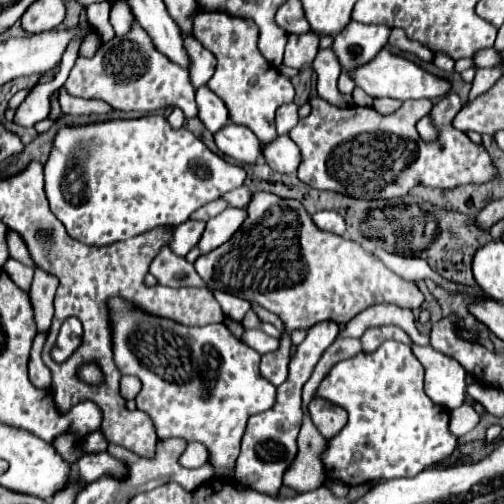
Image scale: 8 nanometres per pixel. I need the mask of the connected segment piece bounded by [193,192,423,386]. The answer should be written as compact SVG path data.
M255 192L247 212L249 220L243 222L241 230L223 246L199 256L193 266L211 288L257 302L281 318L285 333L280 347L273 354L265 354L259 366L273 386L287 378L293 330L309 330L323 320L347 324L361 310L383 302L409 310L421 308L423 294L415 282L399 278L357 242L319 230L299 200Z

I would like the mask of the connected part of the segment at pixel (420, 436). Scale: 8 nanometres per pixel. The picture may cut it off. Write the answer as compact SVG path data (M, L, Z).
M383 342L371 354L357 354L353 358L341 360L323 378L317 388L317 396L343 406L349 414L343 430L327 440L327 448L321 454L326 478L341 480L353 487L361 482L377 482L389 478L413 478L421 470L447 460L457 448L457 438L449 434L449 414L447 408L437 406L423 392L423 366L413 356L411 348L401 342Z

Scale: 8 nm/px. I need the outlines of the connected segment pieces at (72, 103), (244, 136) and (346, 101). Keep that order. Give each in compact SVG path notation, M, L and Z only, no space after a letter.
M65 88L59 90L59 104L61 104L61 110L67 114L107 114L107 112L113 112L113 108L109 104L105 104L105 102L91 104L89 100L71 96Z
M233 122L225 124L215 134L215 144L225 156L243 164L255 162L261 154L261 142L255 138L255 134L249 132L245 126L237 126Z
M319 50L313 68L317 72L317 92L321 98L325 98L327 102L335 104L335 106L351 106L353 100L351 96L343 96L337 90L337 78L341 72L341 66L337 62L337 58L333 56L333 50Z

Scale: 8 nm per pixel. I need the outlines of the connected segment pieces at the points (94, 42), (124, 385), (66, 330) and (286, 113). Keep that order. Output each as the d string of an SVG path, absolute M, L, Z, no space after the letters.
M88 34L82 43L78 57L86 57L91 58L95 55L95 52L98 50L100 46L100 36L98 34Z
M123 376L121 378L121 396L125 398L125 400L131 400L131 398L135 398L135 394L139 392L139 386L141 382L135 378L135 376Z
M67 318L67 322L61 326L57 342L51 350L51 358L55 362L65 362L79 346L81 346L81 338L83 338L83 326L77 318Z
M283 104L277 114L275 114L275 126L277 126L277 134L287 134L295 124L299 122L297 116L297 104Z

